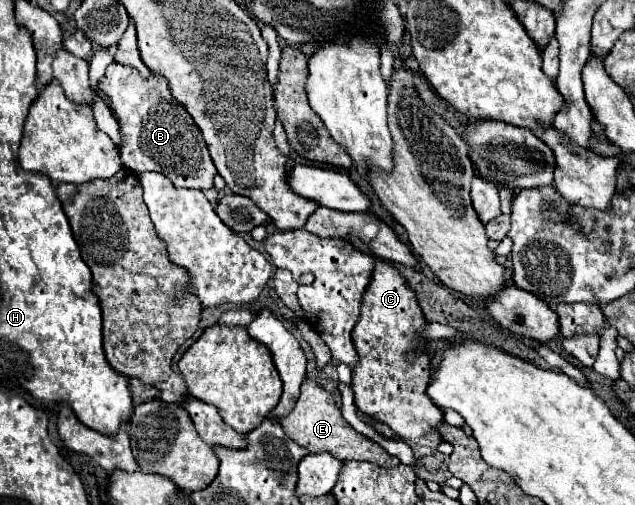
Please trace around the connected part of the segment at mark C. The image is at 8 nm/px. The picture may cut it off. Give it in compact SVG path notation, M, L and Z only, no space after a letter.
M377 260L371 284L363 296L361 318L351 334L359 356L357 364L353 366L355 406L361 414L389 426L401 440L437 448L443 442L439 426L445 420L443 410L437 408L425 394L429 382L429 356L421 354L413 366L409 366L405 358L411 342L419 344L423 340L419 334L423 324L423 312L405 278L399 276L391 264Z

